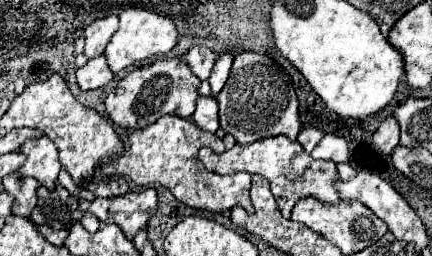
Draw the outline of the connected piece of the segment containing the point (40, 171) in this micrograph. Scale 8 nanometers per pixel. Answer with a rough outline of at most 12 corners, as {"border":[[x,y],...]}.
{"border":[[48,136],[20,148],[22,176],[54,188],[60,172],[58,148]]}

